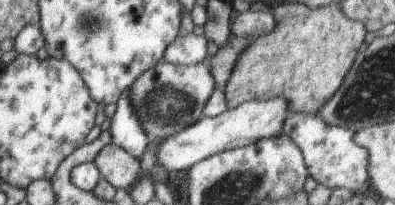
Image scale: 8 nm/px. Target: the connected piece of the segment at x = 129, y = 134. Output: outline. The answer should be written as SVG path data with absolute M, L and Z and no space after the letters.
M129 89L122 93L117 102L115 115L112 117L109 135L111 144L124 149L130 156L141 159L149 145L146 131L141 127L141 121L135 115L129 103Z

